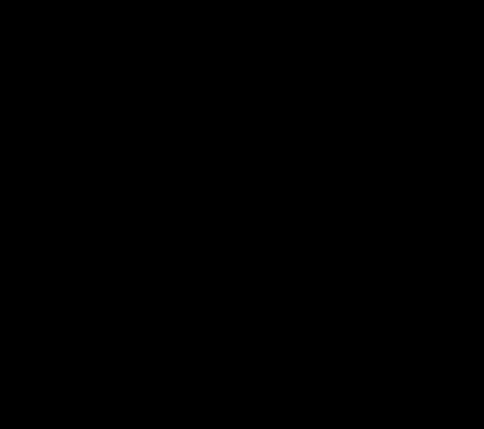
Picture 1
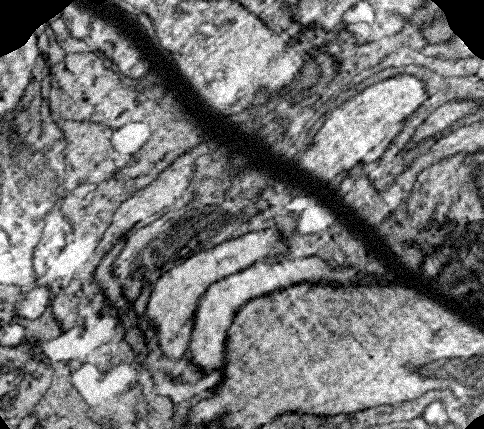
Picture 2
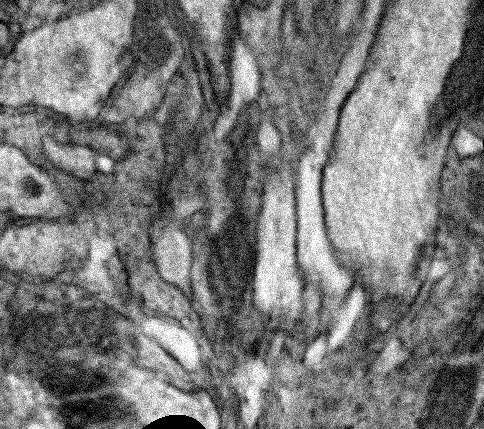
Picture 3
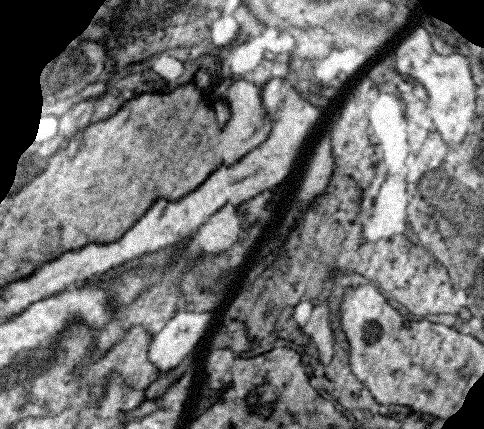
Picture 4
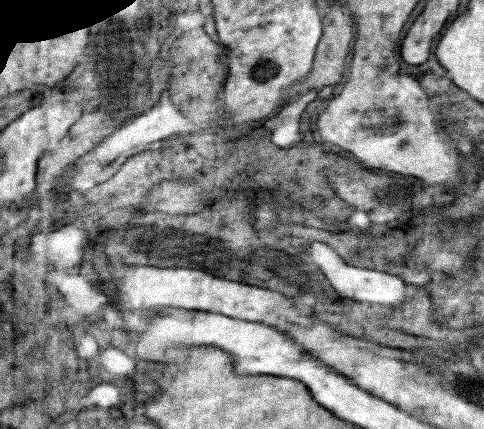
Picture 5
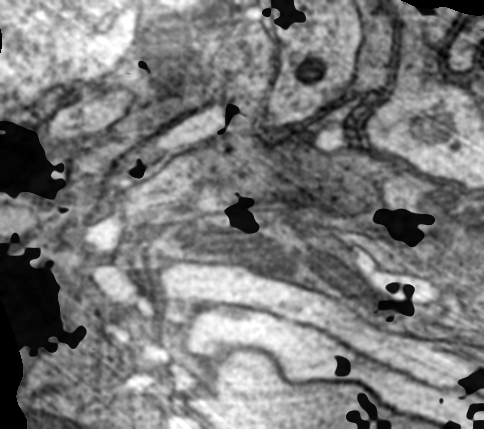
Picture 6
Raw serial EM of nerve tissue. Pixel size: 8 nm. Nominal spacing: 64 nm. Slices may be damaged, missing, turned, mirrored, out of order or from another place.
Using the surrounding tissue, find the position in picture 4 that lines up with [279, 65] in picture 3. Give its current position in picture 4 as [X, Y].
[139, 320]

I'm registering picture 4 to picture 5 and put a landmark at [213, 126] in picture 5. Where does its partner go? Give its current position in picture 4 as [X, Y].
[355, 256]

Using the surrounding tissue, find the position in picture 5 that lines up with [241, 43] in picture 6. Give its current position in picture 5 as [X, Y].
[182, 48]

